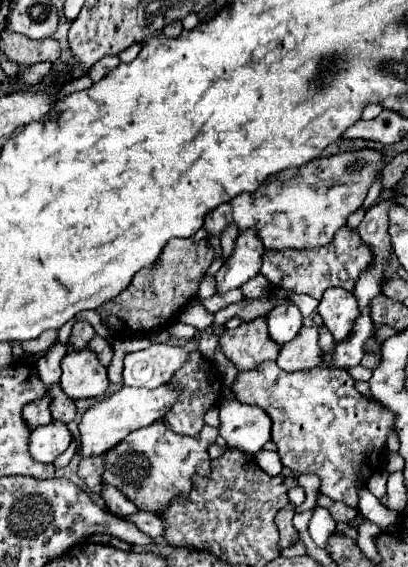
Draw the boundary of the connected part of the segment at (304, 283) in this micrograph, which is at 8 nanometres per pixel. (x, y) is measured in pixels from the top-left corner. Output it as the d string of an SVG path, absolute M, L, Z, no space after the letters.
M343 226L335 234L335 238L329 246L297 250L297 252L291 250L285 254L265 254L261 274L265 278L269 278L269 282L273 284L273 290L279 290L279 288L293 290L299 294L309 294L319 300L323 296L323 292L331 286L339 286L339 288L345 288L351 292L359 278L359 272L367 270L371 260L373 260L373 254L361 242L359 234L355 230L349 230L347 226Z

